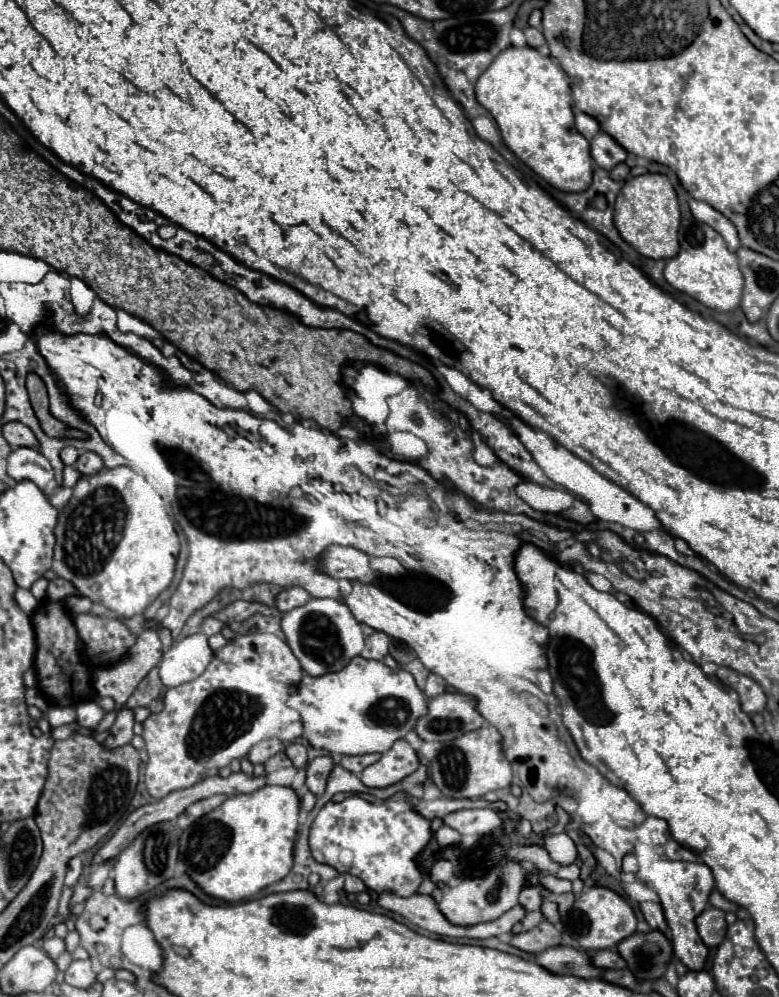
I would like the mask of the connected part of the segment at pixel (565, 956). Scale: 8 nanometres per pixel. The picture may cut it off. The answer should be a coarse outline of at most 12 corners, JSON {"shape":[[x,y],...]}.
{"shape":[[573,947],[547,949],[535,963],[555,975],[595,979],[603,973]]}

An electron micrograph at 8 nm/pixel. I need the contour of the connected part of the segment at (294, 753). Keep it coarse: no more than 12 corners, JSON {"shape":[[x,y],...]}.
{"shape":[[289,743],[285,753],[295,767],[307,765],[307,749]]}

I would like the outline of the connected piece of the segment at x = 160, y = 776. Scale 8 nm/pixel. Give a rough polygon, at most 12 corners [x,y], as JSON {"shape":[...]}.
{"shape":[[271,633],[237,635],[143,721],[153,799],[257,741],[301,737],[303,677]]}

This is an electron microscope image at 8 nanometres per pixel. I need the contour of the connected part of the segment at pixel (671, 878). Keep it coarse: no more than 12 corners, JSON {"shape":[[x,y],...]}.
{"shape":[[641,861],[661,897],[675,957],[703,971],[695,917],[713,889],[705,863]]}

